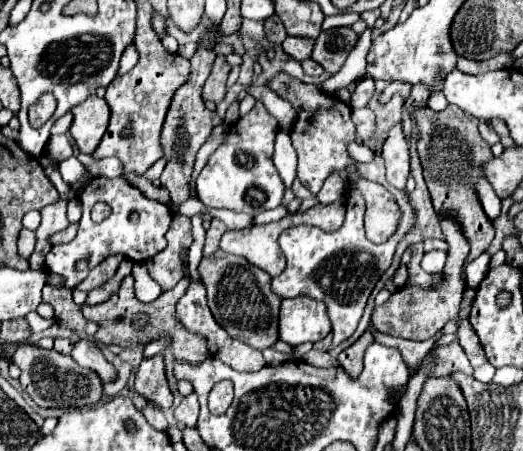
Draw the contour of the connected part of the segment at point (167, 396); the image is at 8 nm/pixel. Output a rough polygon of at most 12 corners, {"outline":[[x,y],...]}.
{"outline":[[162,354],[142,360],[136,392],[172,406]]}

